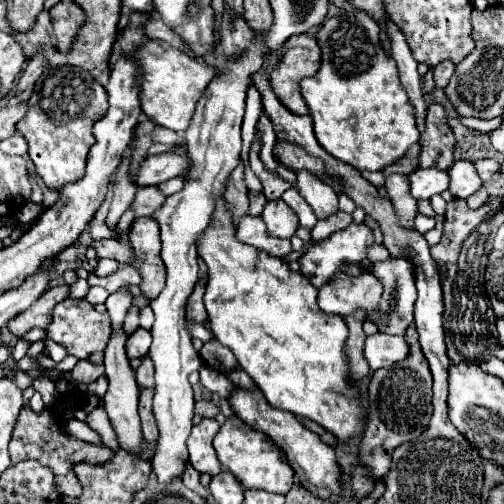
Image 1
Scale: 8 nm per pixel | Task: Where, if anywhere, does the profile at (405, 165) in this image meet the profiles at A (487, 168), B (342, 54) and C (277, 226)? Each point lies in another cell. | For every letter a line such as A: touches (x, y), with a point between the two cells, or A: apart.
A: apart
B: touches (400, 158)
C: apart

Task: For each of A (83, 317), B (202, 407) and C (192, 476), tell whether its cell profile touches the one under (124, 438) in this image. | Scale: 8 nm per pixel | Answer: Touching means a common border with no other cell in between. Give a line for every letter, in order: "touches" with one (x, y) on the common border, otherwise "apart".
A: touches (110, 331)
B: apart
C: apart

